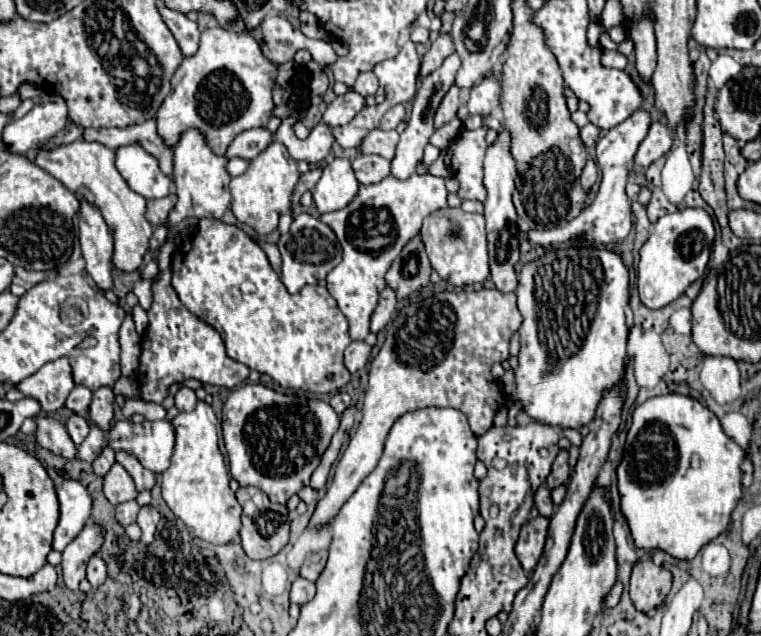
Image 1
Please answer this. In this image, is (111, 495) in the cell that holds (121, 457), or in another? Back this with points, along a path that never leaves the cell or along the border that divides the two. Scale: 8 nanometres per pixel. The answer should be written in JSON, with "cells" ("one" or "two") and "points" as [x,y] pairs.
{"cells":"two","points":[[115,462],[121,463],[124,466],[124,469],[128,471],[130,477],[132,477],[133,479],[134,485],[136,486],[136,491],[139,492]]}

